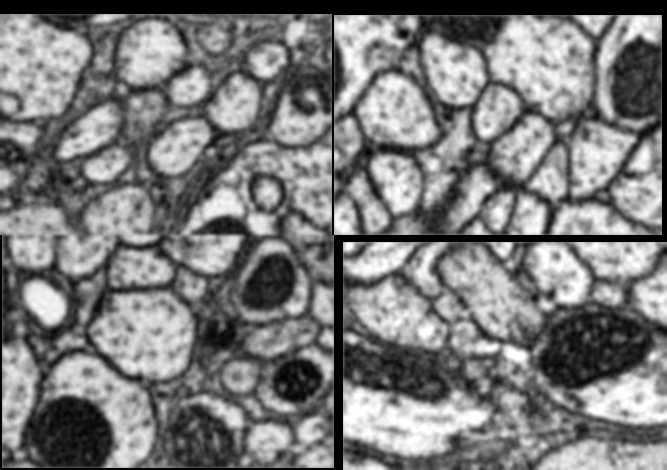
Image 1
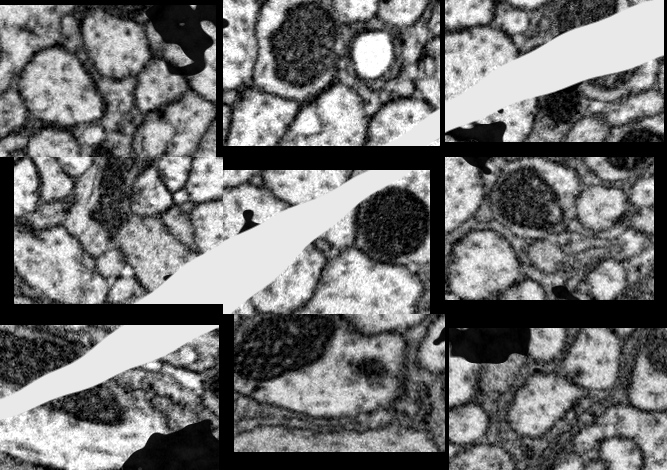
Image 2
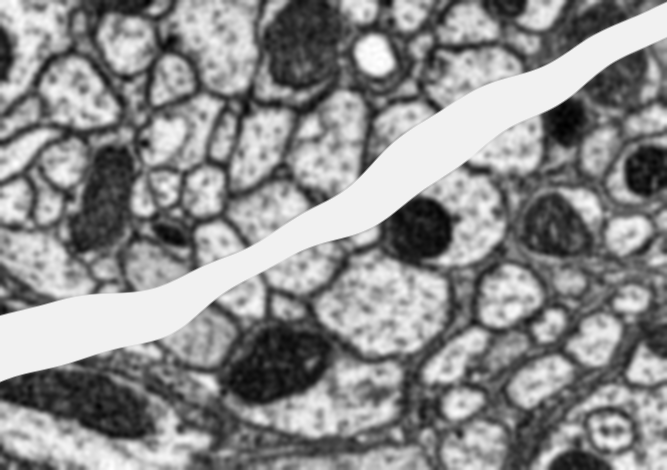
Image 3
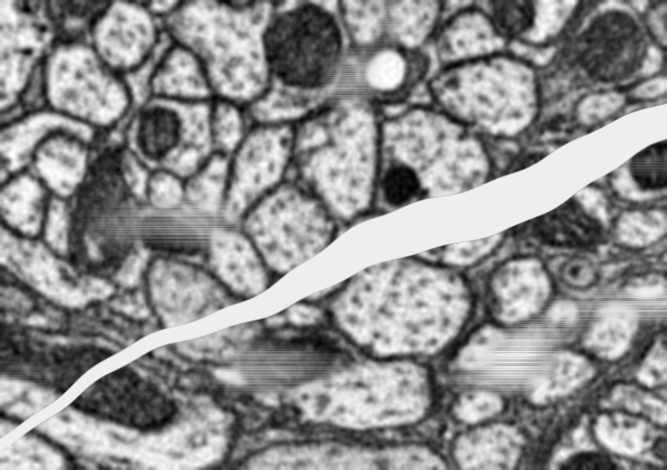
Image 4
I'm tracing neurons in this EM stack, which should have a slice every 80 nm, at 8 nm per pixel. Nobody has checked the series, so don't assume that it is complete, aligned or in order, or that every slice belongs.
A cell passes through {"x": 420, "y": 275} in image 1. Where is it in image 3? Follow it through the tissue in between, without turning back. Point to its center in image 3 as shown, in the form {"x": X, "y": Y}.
{"x": 96, "y": 212}

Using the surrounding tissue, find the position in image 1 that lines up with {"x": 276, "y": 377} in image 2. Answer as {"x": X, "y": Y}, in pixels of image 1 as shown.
{"x": 599, "y": 385}

